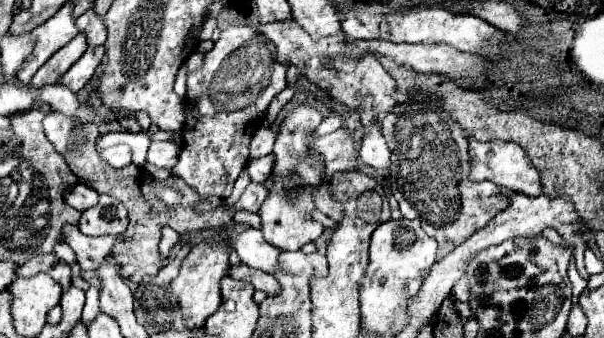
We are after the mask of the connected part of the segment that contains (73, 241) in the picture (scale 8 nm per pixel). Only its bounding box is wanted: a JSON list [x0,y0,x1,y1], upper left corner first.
[64,227,120,271]

